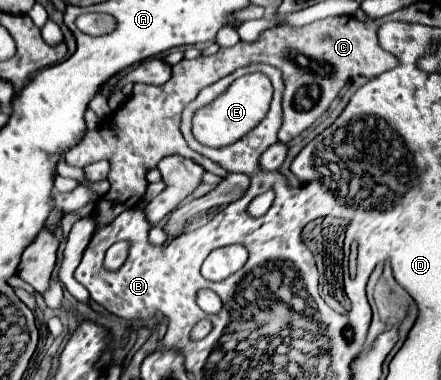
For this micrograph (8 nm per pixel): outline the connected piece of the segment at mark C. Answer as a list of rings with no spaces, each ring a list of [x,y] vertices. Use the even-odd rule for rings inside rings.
[[[329,16],[301,28],[279,26],[263,32],[255,42],[237,42],[231,48],[219,48],[219,52],[213,56],[181,60],[173,66],[173,76],[163,86],[135,84],[129,100],[115,112],[115,120],[105,122],[93,132],[87,132],[83,140],[65,154],[67,164],[79,168],[85,168],[87,164],[103,158],[111,162],[111,190],[97,202],[97,226],[101,228],[101,224],[107,224],[113,216],[133,208],[141,200],[147,188],[145,174],[147,170],[155,168],[163,156],[179,154],[201,164],[207,172],[219,176],[229,174],[223,166],[213,164],[213,160],[193,152],[179,130],[183,108],[199,94],[201,88],[247,64],[275,66],[277,70],[281,70],[285,80],[285,92],[281,102],[283,124],[277,134],[279,142],[285,144],[299,136],[303,130],[307,130],[329,108],[339,90],[353,76],[375,78],[399,64],[393,54],[387,54],[379,46],[377,30],[379,22],[365,24],[353,16],[333,16],[333,22]]]

